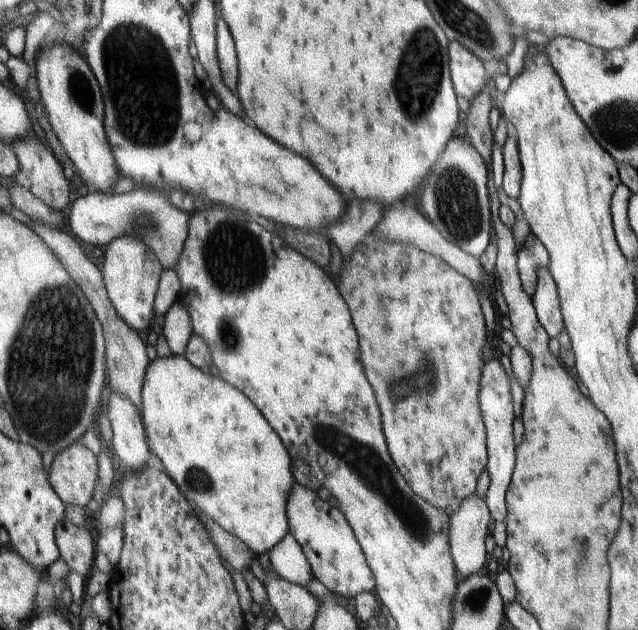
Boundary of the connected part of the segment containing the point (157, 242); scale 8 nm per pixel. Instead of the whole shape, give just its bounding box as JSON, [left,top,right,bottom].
[67,188,190,269]

